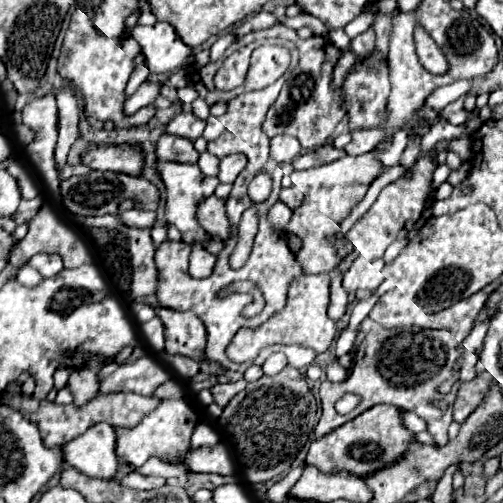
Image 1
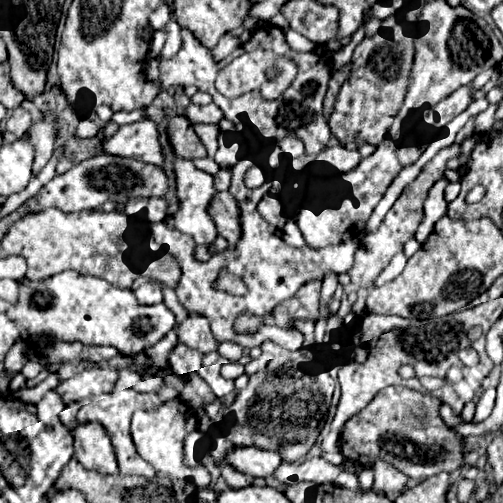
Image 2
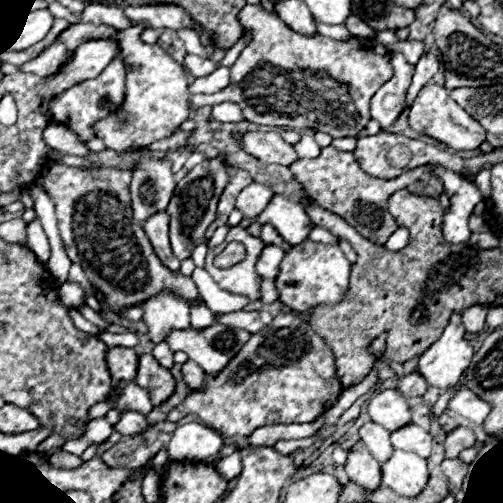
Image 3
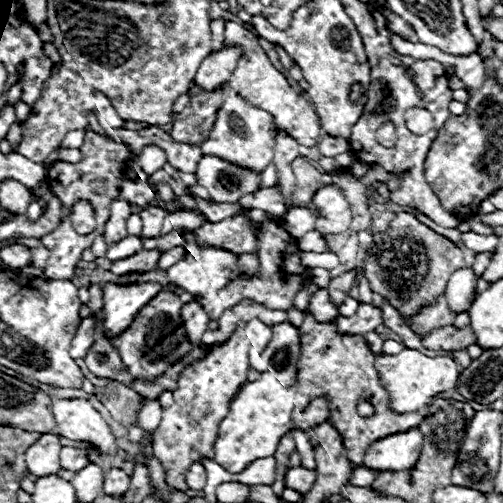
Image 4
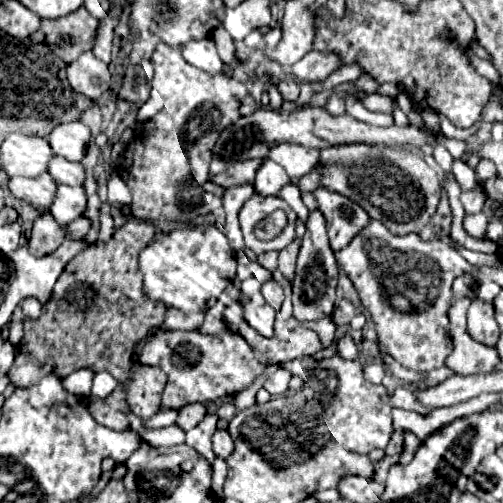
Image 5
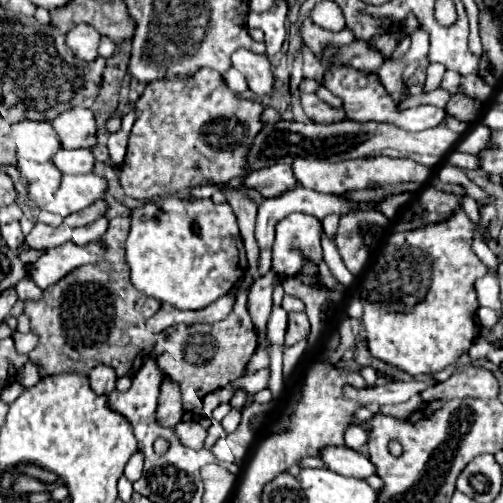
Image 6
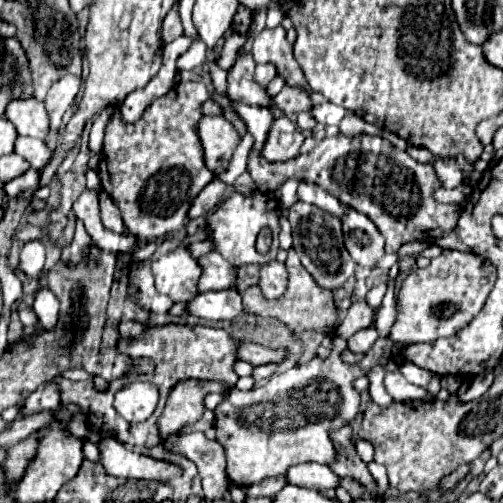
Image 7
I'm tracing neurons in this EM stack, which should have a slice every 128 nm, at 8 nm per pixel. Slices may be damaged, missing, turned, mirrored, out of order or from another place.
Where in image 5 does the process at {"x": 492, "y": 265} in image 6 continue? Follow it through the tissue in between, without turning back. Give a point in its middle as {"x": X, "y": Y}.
{"x": 476, "y": 225}

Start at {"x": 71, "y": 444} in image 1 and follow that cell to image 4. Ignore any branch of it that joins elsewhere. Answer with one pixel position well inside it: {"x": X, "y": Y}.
{"x": 398, "y": 452}

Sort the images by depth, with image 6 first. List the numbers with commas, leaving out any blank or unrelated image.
6, 5, 3, 7, 4, 2, 1

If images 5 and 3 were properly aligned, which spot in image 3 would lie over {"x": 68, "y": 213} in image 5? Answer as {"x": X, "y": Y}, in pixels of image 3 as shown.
{"x": 388, "y": 393}

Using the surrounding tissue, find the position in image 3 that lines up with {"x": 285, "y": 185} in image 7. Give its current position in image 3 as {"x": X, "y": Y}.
{"x": 188, "y": 291}

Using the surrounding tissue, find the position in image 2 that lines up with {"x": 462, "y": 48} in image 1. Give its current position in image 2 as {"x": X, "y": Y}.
{"x": 466, "y": 55}

